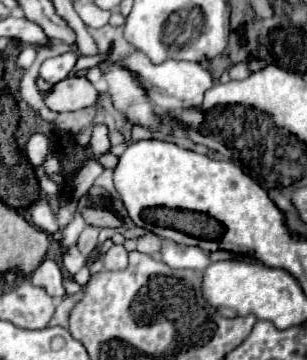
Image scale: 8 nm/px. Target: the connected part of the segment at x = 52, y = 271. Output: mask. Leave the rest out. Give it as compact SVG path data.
M43 260L39 264L39 268L31 274L31 282L35 286L43 286L47 290L47 294L53 298L61 298L65 294L61 280L63 280L61 268L53 260Z

